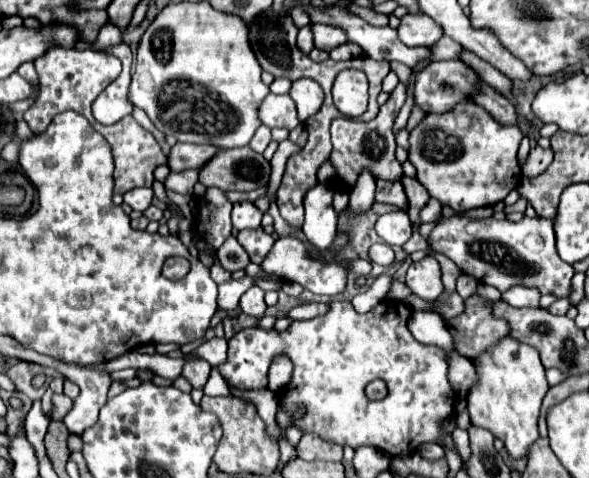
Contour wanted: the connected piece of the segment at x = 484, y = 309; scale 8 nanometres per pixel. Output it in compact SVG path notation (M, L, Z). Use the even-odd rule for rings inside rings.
M478 296L464 300L464 312L446 320L446 328L452 334L456 350L468 358L478 356L486 346L498 342L510 332L510 324L504 318L492 314L492 304L482 302Z

